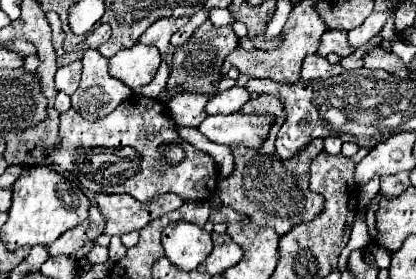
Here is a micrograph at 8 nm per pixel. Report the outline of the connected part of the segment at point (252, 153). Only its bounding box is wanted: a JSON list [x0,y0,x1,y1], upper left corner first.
[216,96,324,236]

